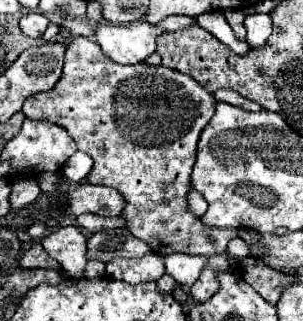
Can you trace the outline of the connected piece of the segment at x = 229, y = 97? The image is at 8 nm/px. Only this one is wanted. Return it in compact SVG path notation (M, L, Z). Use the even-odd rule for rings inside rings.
M218 89L218 91L214 91L214 97L216 97L216 101L224 101L224 103L230 103L230 105L242 107L246 111L260 111L262 109L258 103L254 103L254 101L242 97L242 95L238 95L232 89Z

